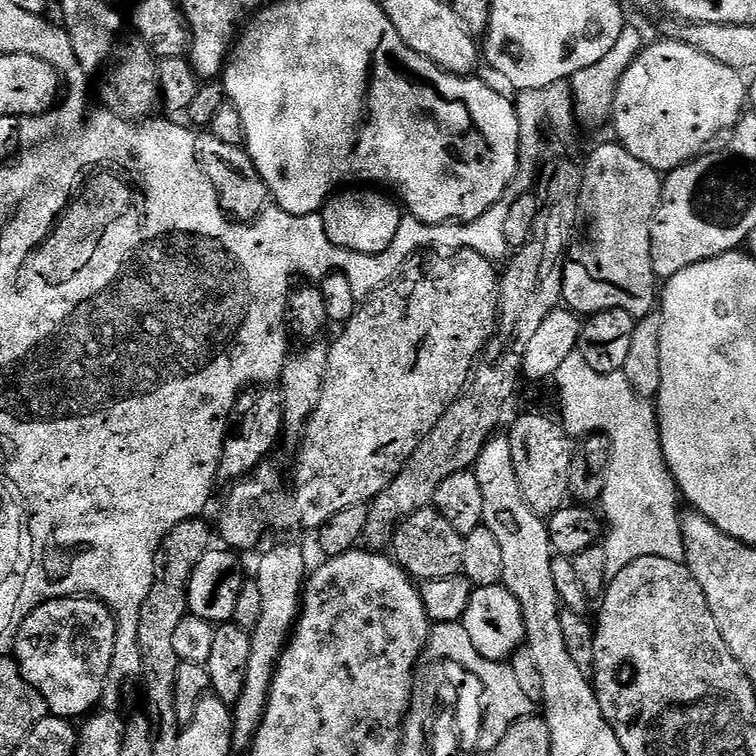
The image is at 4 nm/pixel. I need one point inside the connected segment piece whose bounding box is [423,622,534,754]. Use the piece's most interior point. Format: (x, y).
(504, 702)

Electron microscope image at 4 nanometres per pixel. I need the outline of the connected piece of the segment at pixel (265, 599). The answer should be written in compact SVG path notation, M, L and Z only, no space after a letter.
M280 544L272 548L260 560L254 582L262 594L262 615L258 626L250 629L250 659L246 666L246 686L232 710L232 747L237 753L251 749L258 730L262 726L264 711L270 698L272 680L280 664L280 655L288 646L294 625L302 607L302 593L306 583L304 552L296 544Z

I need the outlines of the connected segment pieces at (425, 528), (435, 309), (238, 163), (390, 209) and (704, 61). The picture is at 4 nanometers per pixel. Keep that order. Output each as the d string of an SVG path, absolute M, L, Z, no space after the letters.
M429 506L401 520L392 536L390 555L413 581L450 579L461 575L463 545L464 537L458 534L458 530L454 530L435 507Z
M472 251L432 255L436 256L412 256L391 281L357 307L356 313L339 329L340 337L331 341L318 406L298 444L300 453L292 472L292 489L289 492L284 489L283 478L268 462L229 487L232 489L220 504L216 524L214 520L219 539L221 536L229 549L245 554L260 540L259 534L252 532L252 496L260 496L260 512L269 516L276 528L318 530L338 510L368 504L394 482L414 450L418 450L422 438L434 430L438 418L460 397L478 357L494 335L498 319L498 268L493 261Z
M211 130L201 131L196 138L196 161L210 186L214 186L221 208L233 221L251 222L264 211L270 200L268 187L241 145L222 142Z
M380 190L337 191L322 209L326 238L330 238L334 246L366 255L386 250L398 232L402 208L395 199L387 200L383 194Z
M663 43L644 46L621 74L610 124L616 127L615 139L638 162L667 174L701 155L723 128L735 125L746 108L746 80L690 46Z

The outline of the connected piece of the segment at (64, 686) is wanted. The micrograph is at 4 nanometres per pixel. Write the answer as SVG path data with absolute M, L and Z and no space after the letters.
M65 598L62 600L47 600L42 606L31 609L28 617L22 622L16 640L14 643L14 659L20 665L20 672L26 678L26 682L30 682L30 686L34 686L34 690L38 690L38 694L42 694L42 698L46 702L49 713L61 718L84 718L89 715L97 707L96 703L104 700L104 690L108 687L108 675L110 674L110 666L114 658L114 646L116 645L116 620L112 616L112 612L100 600L91 598Z

